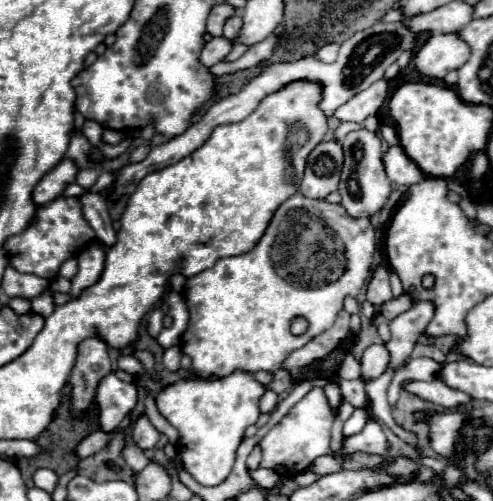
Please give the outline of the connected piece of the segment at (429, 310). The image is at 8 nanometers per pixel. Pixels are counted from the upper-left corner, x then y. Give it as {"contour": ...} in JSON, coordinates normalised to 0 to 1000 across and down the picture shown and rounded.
{"contour":[[[844,603],[832,619],[815,623],[807,635],[799,635],[791,643],[791,663],[795,675],[783,687],[787,703],[791,703],[791,723],[787,735],[791,739],[815,739],[840,687],[844,675],[860,663],[860,655],[868,651],[868,643],[880,631],[880,611],[872,603]]]}

